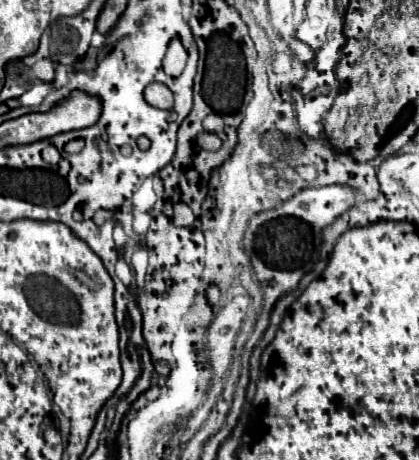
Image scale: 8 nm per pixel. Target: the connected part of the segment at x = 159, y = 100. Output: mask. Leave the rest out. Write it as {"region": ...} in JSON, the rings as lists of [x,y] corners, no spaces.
{"region":[[[152,83],[152,87],[146,87],[144,97],[148,99],[148,103],[152,103],[154,107],[160,107],[160,109],[170,109],[174,105],[172,91],[168,91],[168,87],[164,87],[160,83]]]}

